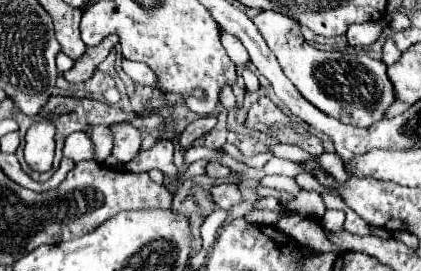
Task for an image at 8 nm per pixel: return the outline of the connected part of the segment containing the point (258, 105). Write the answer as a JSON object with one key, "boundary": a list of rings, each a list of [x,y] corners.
{"boundary":[[[260,97],[250,107],[246,127],[256,129],[256,131],[264,131],[264,133],[276,137],[280,143],[294,143],[296,141],[294,139],[296,131],[292,129],[290,119],[268,97]]]}

